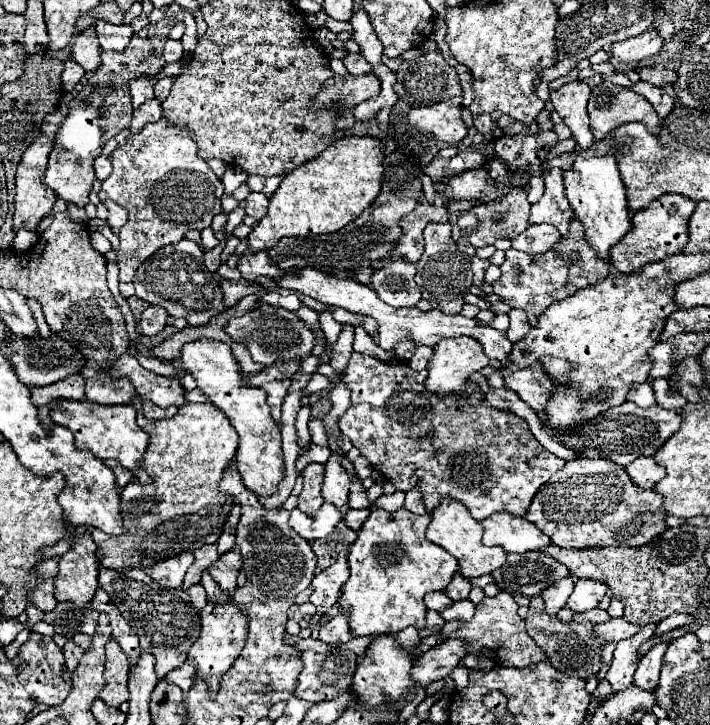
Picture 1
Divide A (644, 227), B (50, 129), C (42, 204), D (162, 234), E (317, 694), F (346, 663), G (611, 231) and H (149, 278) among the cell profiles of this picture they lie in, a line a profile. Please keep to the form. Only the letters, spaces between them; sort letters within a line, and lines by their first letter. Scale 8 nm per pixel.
A
B C
D
E F
G
H

